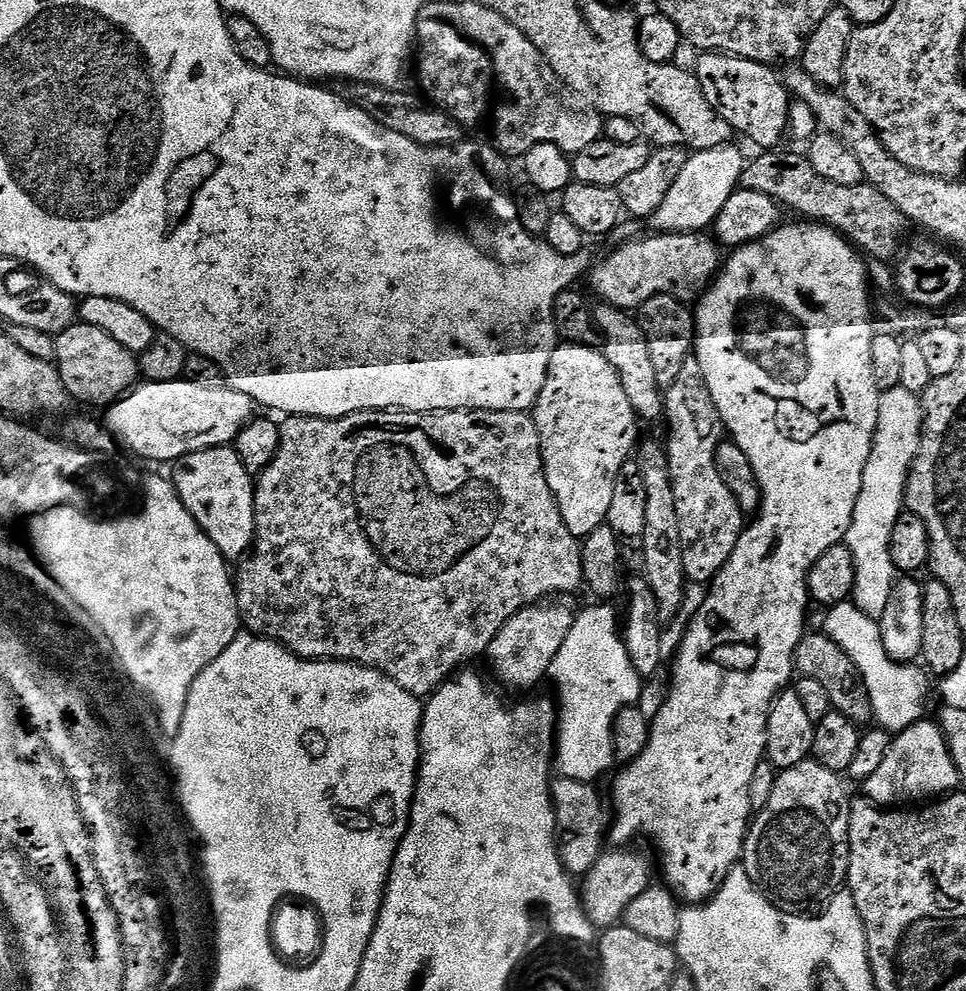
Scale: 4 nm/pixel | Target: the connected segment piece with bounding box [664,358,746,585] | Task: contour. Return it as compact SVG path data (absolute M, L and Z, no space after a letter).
M693 358L682 366L682 374L678 374L678 382L664 392L664 416L668 420L668 465L670 478L674 486L674 506L678 506L678 530L682 530L682 566L686 570L689 581L707 585L716 579L722 566L734 554L734 546L738 546L738 538L746 527L746 514L734 502L734 494L726 490L722 478L718 475L716 451L725 439L726 429L718 410L714 406L714 398L710 398L710 390L706 386L706 378L702 378L702 370Z

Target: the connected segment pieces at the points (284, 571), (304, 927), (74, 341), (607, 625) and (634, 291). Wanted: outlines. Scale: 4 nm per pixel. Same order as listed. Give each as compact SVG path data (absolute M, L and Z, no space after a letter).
M377 410L375 412L355 412L343 416L340 420L323 420L317 416L289 416L280 424L280 441L278 454L274 462L259 475L256 485L256 538L252 542L250 555L239 561L240 573L234 576L236 586L236 601L240 611L243 627L254 636L263 636L266 640L274 640L283 644L289 652L300 656L303 660L343 660L350 664L364 664L367 668L377 668L384 676L389 676L402 690L411 696L427 698L444 685L444 681L455 676L471 662L475 656L483 657L487 653L490 642L498 638L498 630L514 614L518 614L529 604L538 604L549 598L568 598L571 592L585 587L584 571L582 570L581 541L566 530L566 522L562 522L562 514L558 510L558 502L546 482L542 450L540 449L540 435L534 426L528 412L401 412L399 410Z
M280 892L274 894L274 902L270 902L267 908L277 911L277 920L263 925L265 942L268 943L268 947L274 949L274 954L278 954L278 958L282 958L285 969L303 970L307 966L322 970L326 966L324 955L330 952L332 908L324 908L324 900L316 900L316 892Z
M75 322L56 336L55 368L71 399L84 404L115 404L137 383L138 360L126 346L118 346L110 334L83 322Z
M596 602L593 608L588 608L584 613L579 613L576 616L574 626L570 630L570 634L566 637L566 642L562 642L562 650L558 650L558 658L554 658L552 663L552 670L550 673L550 680L556 683L556 692L560 695L558 699L558 727L554 737L554 764L558 769L559 775L577 780L578 782L586 782L587 784L599 781L599 776L604 776L608 771L613 771L612 764L614 765L614 757L612 755L612 723L614 718L622 711L623 708L629 706L636 706L641 703L640 701L640 684L642 684L642 677L640 677L634 670L634 666L630 662L630 654L626 654L626 646L624 645L623 635L618 631L618 620L616 624L616 612L611 608L611 603Z
M695 232L651 235L645 240L632 238L621 243L616 246L620 248L614 249L601 264L599 261L591 269L592 288L603 303L636 310L655 296L672 296L676 300L696 302L711 288L722 267L721 249L711 235Z

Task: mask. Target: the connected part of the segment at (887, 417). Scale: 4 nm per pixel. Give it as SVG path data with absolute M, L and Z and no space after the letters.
M901 387L881 392L878 398L878 426L874 430L872 453L866 462L866 470L862 470L862 490L858 494L858 502L854 506L854 514L848 527L848 533L843 538L843 543L847 544L852 551L854 566L856 567L851 599L867 616L879 618L882 615L883 611L886 610L887 602L890 601L893 584L898 580L898 571L890 558L890 538L895 522L906 508L904 491L908 485L908 475L912 469L912 463L918 454L923 421L924 406L917 393Z

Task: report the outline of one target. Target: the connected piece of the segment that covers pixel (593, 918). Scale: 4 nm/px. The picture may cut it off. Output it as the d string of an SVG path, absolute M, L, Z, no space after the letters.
M620 846L615 850L604 851L598 862L594 862L594 866L590 866L590 870L582 877L578 888L580 905L583 906L593 929L607 930L617 927L624 919L626 906L630 906L630 902L634 902L634 898L641 896L647 888L653 887L653 861L651 864L642 853L631 852L632 850L631 847Z

